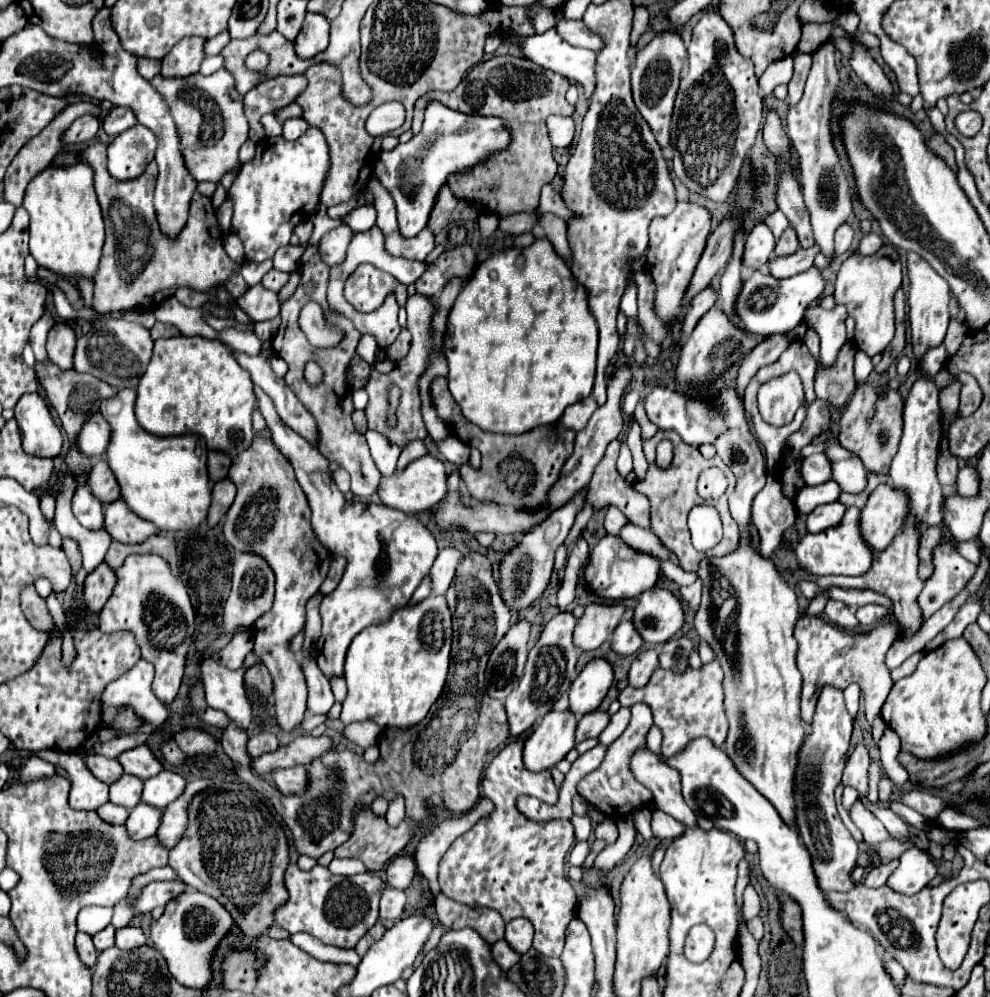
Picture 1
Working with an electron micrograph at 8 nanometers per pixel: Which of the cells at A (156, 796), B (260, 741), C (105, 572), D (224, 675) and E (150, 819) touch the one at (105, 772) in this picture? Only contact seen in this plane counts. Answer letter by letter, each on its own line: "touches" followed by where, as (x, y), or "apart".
A: apart
B: apart
C: apart
D: apart
E: apart

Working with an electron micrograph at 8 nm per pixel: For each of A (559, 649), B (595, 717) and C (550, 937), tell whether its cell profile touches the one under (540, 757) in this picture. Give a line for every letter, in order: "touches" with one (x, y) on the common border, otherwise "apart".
A: touches (542, 717)
B: touches (575, 730)
C: touches (526, 766)

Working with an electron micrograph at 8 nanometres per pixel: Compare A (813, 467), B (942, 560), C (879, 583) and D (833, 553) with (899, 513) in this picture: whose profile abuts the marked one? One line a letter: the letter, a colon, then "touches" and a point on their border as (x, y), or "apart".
A: apart
B: apart
C: touches (894, 536)
D: touches (862, 534)

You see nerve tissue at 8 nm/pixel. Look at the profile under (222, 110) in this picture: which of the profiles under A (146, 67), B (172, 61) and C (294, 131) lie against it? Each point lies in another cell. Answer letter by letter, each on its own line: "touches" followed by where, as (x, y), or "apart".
A: touches (153, 76)
B: touches (179, 75)
C: apart

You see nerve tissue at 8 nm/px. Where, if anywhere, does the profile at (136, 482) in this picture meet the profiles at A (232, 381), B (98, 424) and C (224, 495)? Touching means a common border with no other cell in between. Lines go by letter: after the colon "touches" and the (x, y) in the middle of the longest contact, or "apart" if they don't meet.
A: touches (163, 435)
B: touches (111, 431)
C: touches (210, 503)

